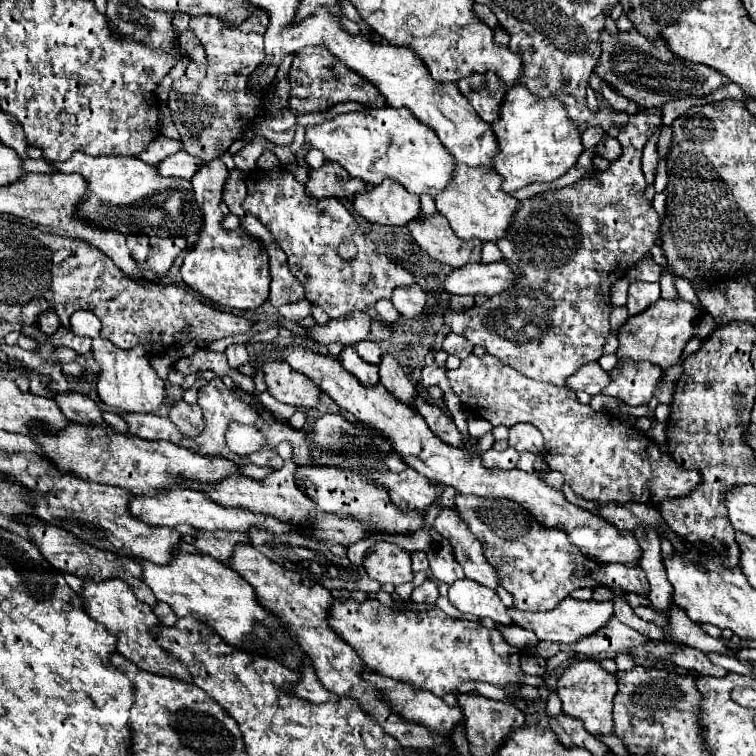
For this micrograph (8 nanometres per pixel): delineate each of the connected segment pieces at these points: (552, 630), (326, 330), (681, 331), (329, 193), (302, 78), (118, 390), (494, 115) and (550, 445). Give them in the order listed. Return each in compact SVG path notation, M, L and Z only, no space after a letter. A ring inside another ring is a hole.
M565 598L557 608L549 612L523 612L517 608L509 610L509 616L515 624L533 630L537 634L537 640L547 640L547 642L577 642L581 638L587 638L595 634L599 628L603 628L613 616L615 608L613 602L597 602L597 600L575 600L575 598Z
M355 312L341 316L337 320L331 320L325 326L313 326L309 328L309 334L321 344L329 346L333 342L341 342L345 346L355 346L357 342L365 340L367 334L371 332L371 318L365 312Z
M659 298L645 312L629 316L629 320L619 330L619 360L649 360L661 368L669 368L683 354L685 344L693 338L693 320L699 316L699 310L685 300L663 300Z
M325 162L321 168L309 170L305 188L313 198L351 198L357 192L365 192L367 184L353 180L345 170L339 168L339 164Z
M311 46L297 52L293 58L289 78L291 78L289 108L297 116L305 112L327 110L327 106L333 106L337 102L349 102L349 100L363 102L375 108L385 106L385 96L381 96L381 92L377 92L377 88L373 88L373 84L369 84L365 78L357 76L357 72L349 70L349 66L341 64L341 60L337 60L337 56L333 56L327 48Z
M95 338L93 354L101 368L97 394L105 406L109 406L113 412L155 412L161 408L163 400L167 398L165 382L149 366L149 356L145 354L143 348L119 350L113 344L109 344L109 340Z
M495 72L473 74L457 82L459 90L465 92L465 98L471 102L475 112L487 122L493 124L499 120L499 108L505 100L507 86Z
M491 354L485 356L467 356L461 360L461 366L457 370L447 372L451 390L461 398L463 406L481 418L485 418L493 427L504 425L510 428L516 423L525 422L537 426L545 438L547 456L543 460L549 464L549 470L559 470L565 476L565 482L573 488L577 496L585 496L585 500L597 500L599 504L655 504L659 506L663 500L673 500L687 496L701 484L701 472L699 470L687 470L681 468L669 454L661 454L659 444L647 436L641 434L639 428L633 428L617 418L609 418L605 412L595 412L589 406L581 404L573 390L557 388L553 384L543 384L529 380L515 372L513 368L501 364Z

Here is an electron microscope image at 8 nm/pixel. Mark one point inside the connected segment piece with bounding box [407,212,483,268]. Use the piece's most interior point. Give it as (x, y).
(433, 233)

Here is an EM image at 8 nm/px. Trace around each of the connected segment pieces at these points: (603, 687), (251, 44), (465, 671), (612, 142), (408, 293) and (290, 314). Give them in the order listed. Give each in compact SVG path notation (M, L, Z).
M585 660L585 662L575 662L571 664L557 680L557 696L563 702L563 712L575 718L581 718L585 728L591 734L613 734L613 698L617 692L617 678L609 672L605 672L597 662Z
M261 10L239 26L221 24L211 16L191 18L189 30L199 38L207 52L207 76L199 84L187 78L173 82L167 100L183 148L191 156L197 156L203 162L215 160L231 146L231 142L237 140L243 128L253 126L253 110L257 104L255 100L247 100L247 76L263 62L263 34L267 30L267 22L269 18Z
M351 598L345 602L333 600L329 624L361 654L363 662L373 672L429 690L441 698L455 692L459 684L467 680L479 680L507 690L509 684L521 686L527 676L521 670L517 648L511 646L499 630L487 630L479 622L451 618L439 608L393 612L377 598L363 604Z
M603 136L603 140L597 144L597 154L603 156L605 160L609 160L609 162L617 160L617 156L621 156L619 140L611 138L611 136Z
M401 286L395 288L393 298L391 298L393 306L405 316L405 318L425 318L429 316L429 294L419 286Z
M303 299L296 303L289 303L280 306L278 312L285 319L297 323L303 318L310 316L311 308L312 304L307 299Z

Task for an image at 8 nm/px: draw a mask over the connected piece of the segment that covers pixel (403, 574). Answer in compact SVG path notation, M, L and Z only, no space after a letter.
M379 542L373 548L369 548L365 554L363 566L365 566L369 578L373 578L381 584L391 582L391 584L399 586L403 582L413 580L411 554L389 542Z

